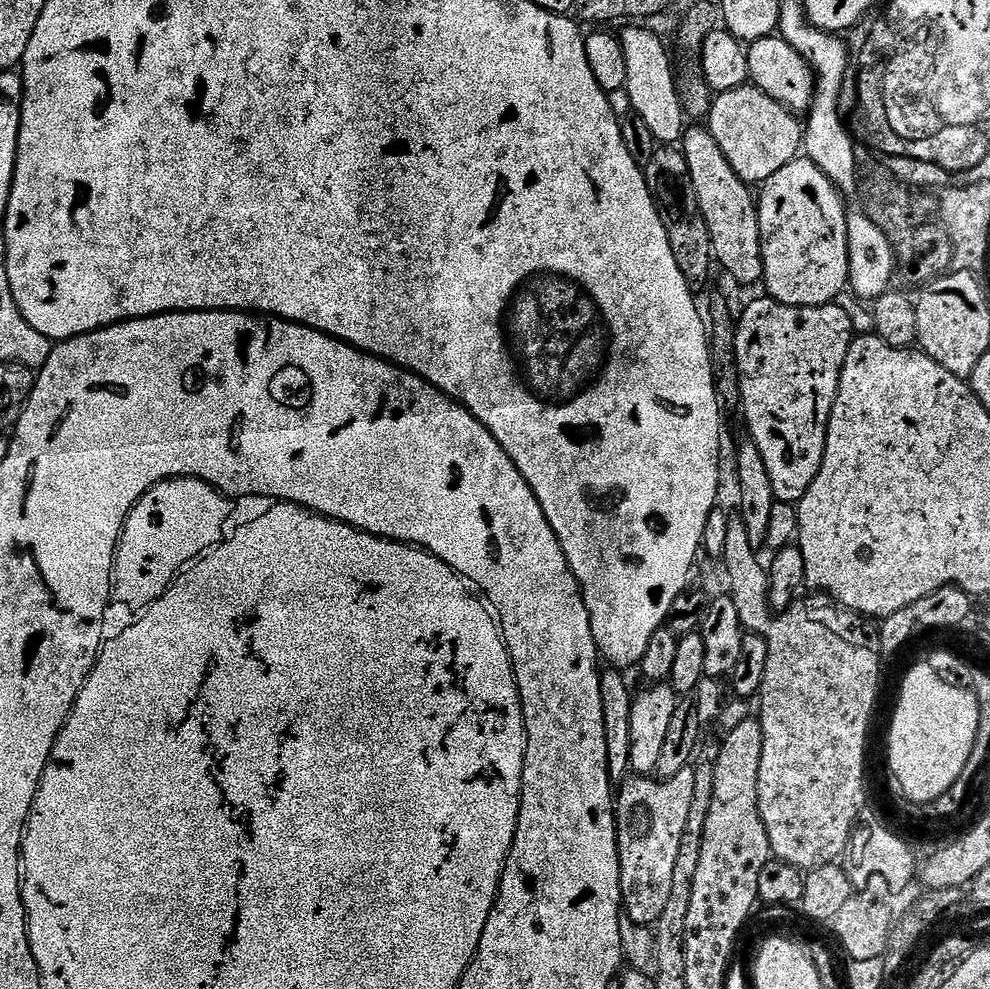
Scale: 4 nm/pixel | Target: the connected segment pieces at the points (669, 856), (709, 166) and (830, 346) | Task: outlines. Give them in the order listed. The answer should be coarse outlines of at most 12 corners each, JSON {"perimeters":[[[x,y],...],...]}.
{"perimeters":[[[692,766],[614,796],[627,923],[673,903]],[[707,127],[682,151],[715,263],[740,284],[764,267],[753,189]],[[835,302],[746,305],[736,369],[777,501],[822,466],[852,345]]]}

